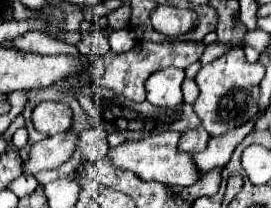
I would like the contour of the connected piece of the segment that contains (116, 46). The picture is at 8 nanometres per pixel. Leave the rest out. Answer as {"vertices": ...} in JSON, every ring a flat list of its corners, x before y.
{"vertices":[[125,27,121,31,109,31,109,43,113,53,125,53,133,49,133,45,137,43,137,35,131,27]]}

